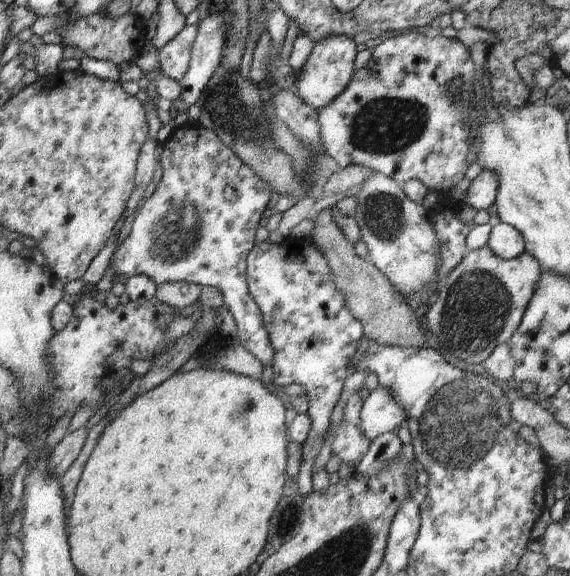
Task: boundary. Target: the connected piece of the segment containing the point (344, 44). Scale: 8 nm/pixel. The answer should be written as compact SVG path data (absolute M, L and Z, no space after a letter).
M331 35L322 38L313 47L311 54L298 73L296 95L315 110L327 106L350 83L355 70L354 60L357 53L353 38L345 35Z

